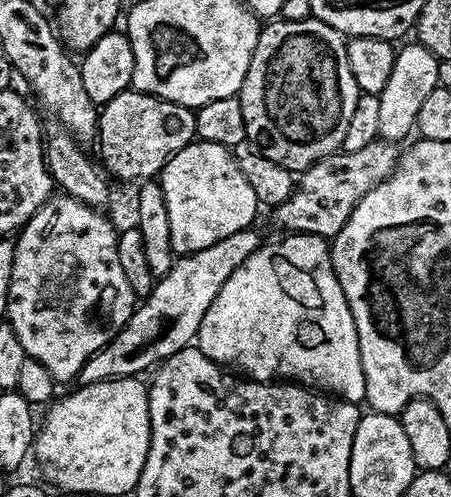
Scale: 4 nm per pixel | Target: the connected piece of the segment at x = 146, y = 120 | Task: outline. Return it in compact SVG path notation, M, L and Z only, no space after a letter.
M129 87L99 110L98 129L102 141L104 137L107 168L113 174L116 172L120 177L152 179L164 170L164 164L175 153L192 144L196 137L196 115L185 105L149 93L138 93Z

